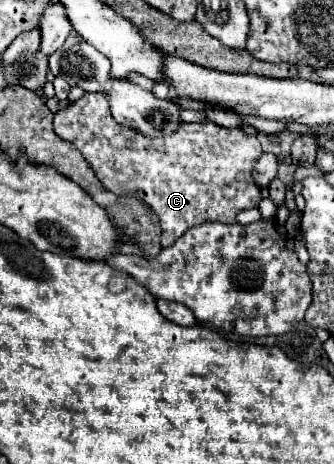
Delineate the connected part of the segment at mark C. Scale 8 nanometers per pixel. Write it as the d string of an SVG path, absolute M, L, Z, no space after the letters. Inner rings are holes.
M84 94L66 110L56 112L54 132L72 142L82 156L94 168L98 180L106 190L118 196L136 196L146 202L160 218L162 226L162 248L168 248L176 238L184 236L184 230L204 222L238 222L238 214L248 208L256 208L260 202L260 188L252 182L252 166L258 162L262 148L256 136L246 136L242 130L224 130L224 126L214 126L214 122L194 122L182 124L182 128L170 136L148 138L120 126L110 110L108 98L104 94Z

